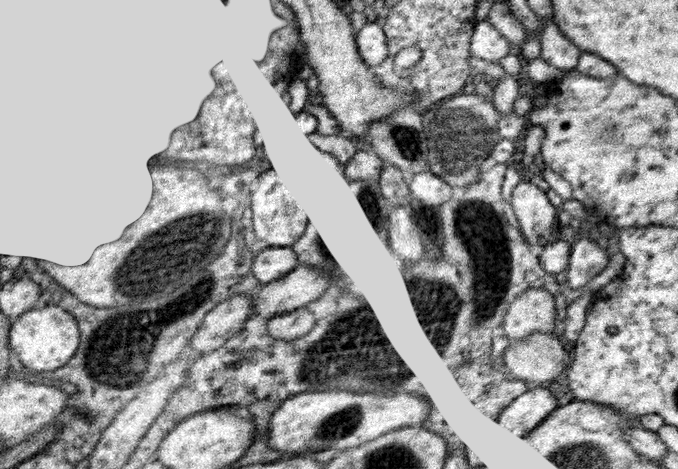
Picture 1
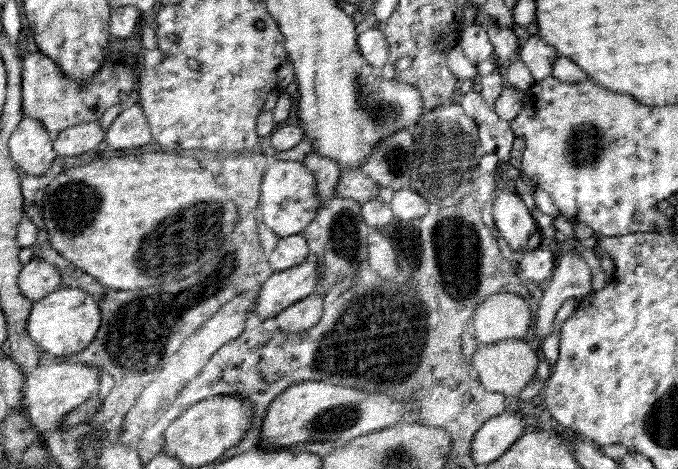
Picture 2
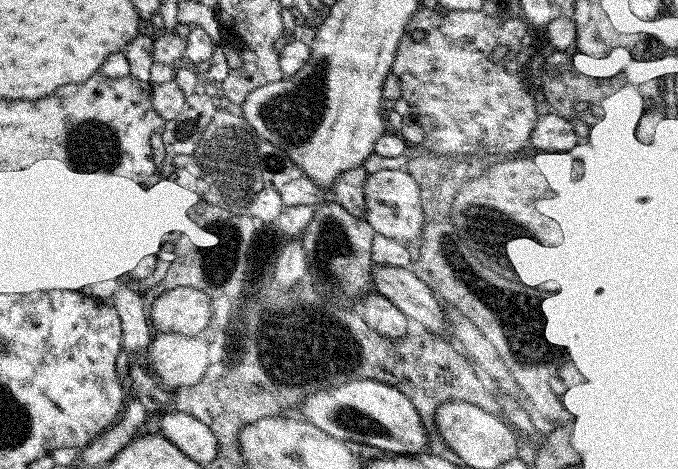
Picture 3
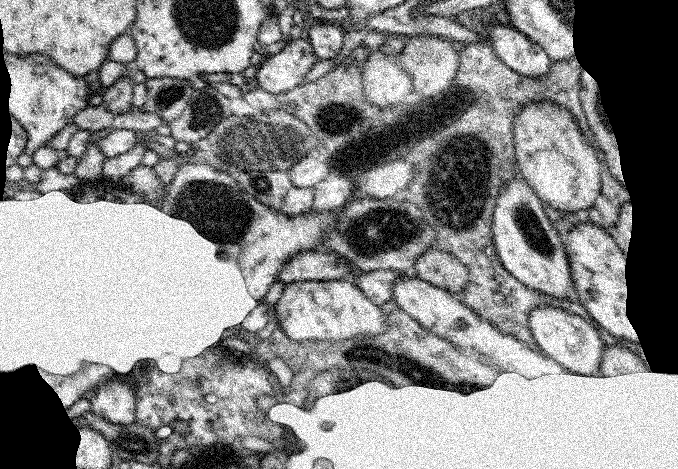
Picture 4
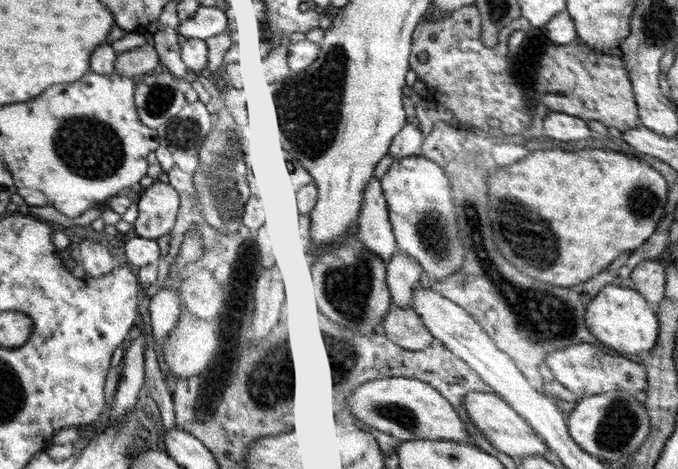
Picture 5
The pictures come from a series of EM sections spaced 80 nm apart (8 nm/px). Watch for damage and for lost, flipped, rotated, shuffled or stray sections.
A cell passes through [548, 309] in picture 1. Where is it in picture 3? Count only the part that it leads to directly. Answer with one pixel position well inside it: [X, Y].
[187, 311]

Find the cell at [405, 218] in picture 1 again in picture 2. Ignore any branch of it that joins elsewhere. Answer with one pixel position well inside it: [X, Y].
[382, 258]

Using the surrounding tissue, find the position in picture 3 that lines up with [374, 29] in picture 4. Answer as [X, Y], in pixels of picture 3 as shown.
[142, 310]

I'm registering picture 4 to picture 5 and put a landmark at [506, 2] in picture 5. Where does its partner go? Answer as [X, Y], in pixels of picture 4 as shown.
[144, 449]

